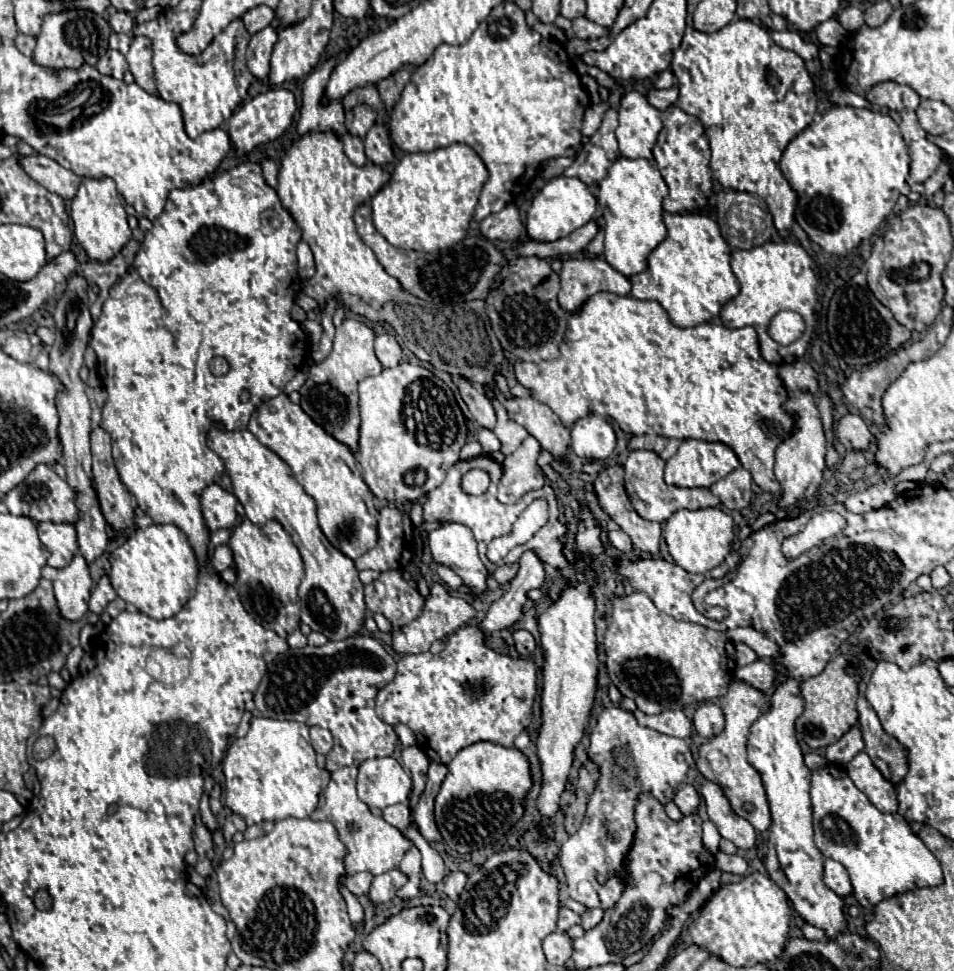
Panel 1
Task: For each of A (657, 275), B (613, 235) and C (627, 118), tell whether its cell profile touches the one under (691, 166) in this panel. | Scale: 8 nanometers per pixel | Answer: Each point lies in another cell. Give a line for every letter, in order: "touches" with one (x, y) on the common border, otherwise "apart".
A: touches (682, 212)
B: touches (665, 184)
C: touches (657, 135)

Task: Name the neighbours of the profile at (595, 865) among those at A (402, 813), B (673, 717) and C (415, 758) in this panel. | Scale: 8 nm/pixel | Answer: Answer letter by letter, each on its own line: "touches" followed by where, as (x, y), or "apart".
A: apart
B: touches (657, 730)
C: apart

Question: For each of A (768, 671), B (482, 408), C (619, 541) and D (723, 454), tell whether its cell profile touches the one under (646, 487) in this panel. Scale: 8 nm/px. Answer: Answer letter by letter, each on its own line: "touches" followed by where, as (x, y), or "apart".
A: apart
B: apart
C: apart
D: touches (680, 486)

